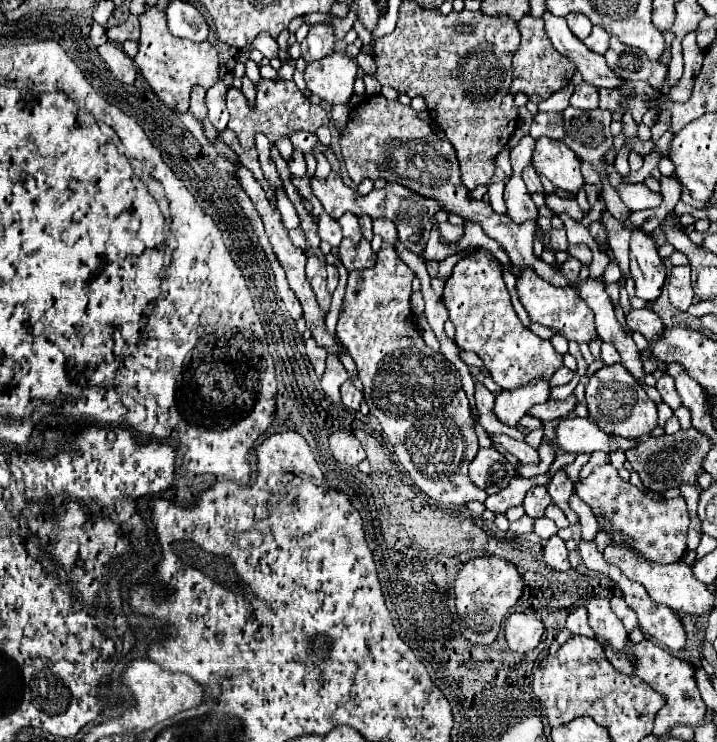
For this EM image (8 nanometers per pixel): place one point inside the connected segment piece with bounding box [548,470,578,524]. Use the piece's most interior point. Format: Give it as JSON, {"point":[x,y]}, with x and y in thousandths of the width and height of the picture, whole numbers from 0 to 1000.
{"point":[781,659]}

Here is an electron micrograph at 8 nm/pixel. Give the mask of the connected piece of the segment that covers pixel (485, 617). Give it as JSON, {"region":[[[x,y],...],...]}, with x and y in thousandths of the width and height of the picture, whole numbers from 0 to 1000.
{"region":[[[671,749],[644,760],[633,782],[636,825],[642,836],[642,852],[650,863],[672,871],[683,871],[709,827],[709,822],[722,811],[731,798],[731,782],[717,765],[717,760],[695,749]]]}

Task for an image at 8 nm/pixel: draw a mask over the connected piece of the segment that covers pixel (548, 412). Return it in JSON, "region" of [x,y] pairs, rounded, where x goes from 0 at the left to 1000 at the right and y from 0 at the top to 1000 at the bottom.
{"region":[[[795,531],[789,539],[778,539],[778,542],[764,539],[762,544],[748,544],[736,558],[748,561],[748,563],[753,563],[759,569],[764,569],[764,566],[784,566],[795,555],[801,555],[803,547],[806,547],[806,539],[803,539],[801,531]]]}

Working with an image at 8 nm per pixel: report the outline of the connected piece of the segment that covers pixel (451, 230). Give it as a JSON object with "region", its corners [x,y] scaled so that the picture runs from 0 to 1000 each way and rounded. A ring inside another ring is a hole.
{"region":[[[616,299],[616,302],[611,302],[611,315],[614,315],[614,326],[639,326],[647,315],[647,305],[633,305],[628,299]]]}

